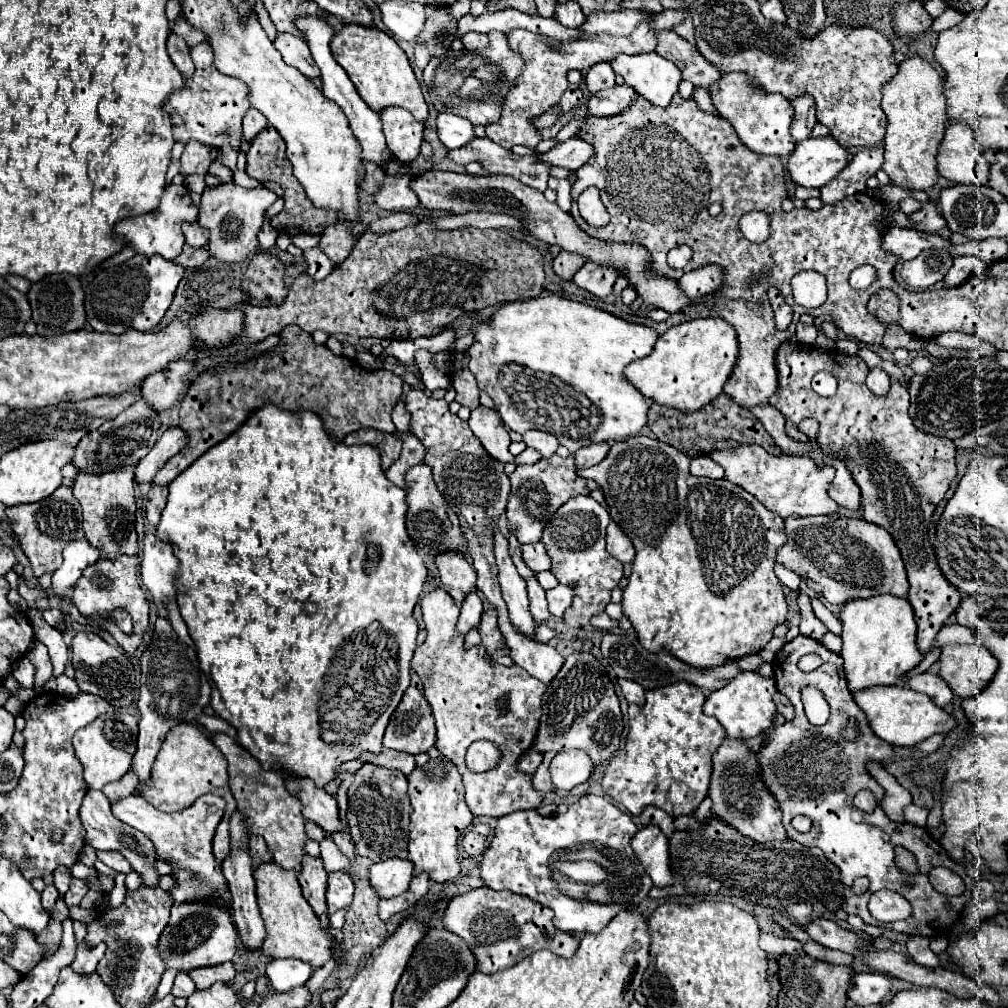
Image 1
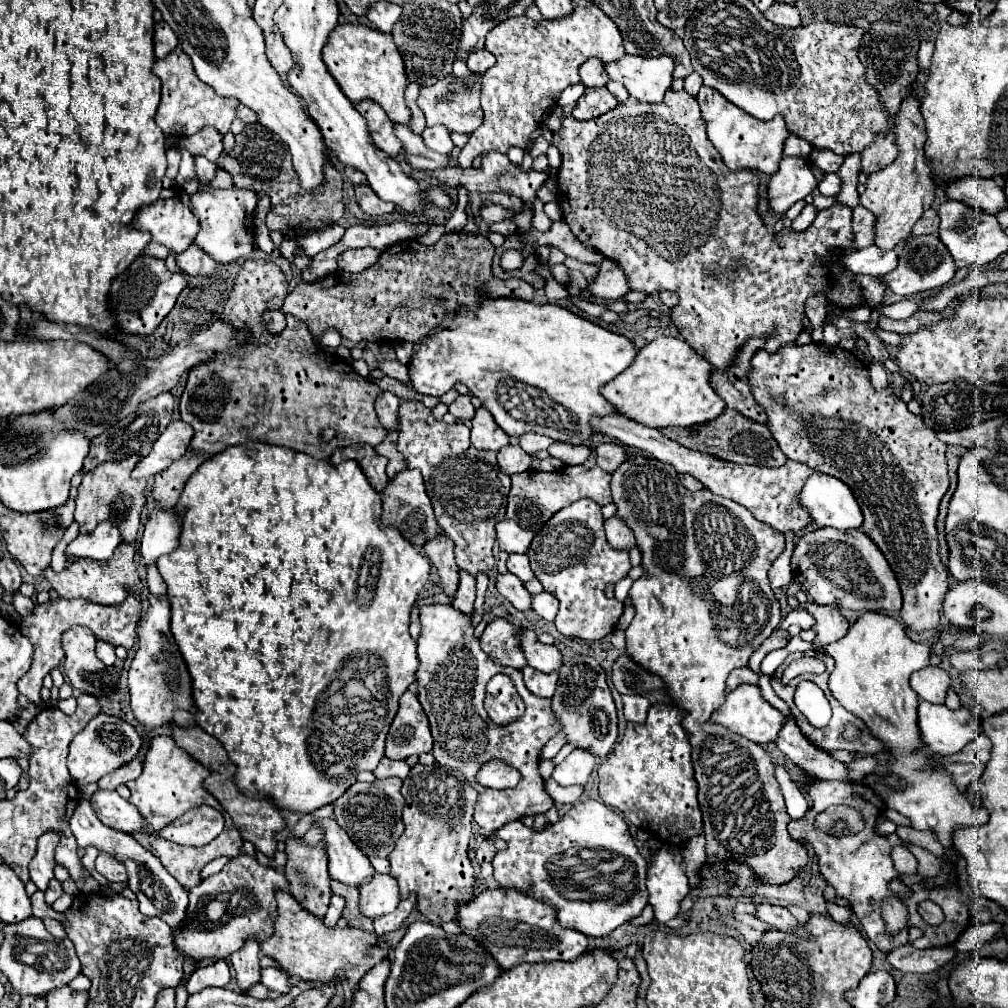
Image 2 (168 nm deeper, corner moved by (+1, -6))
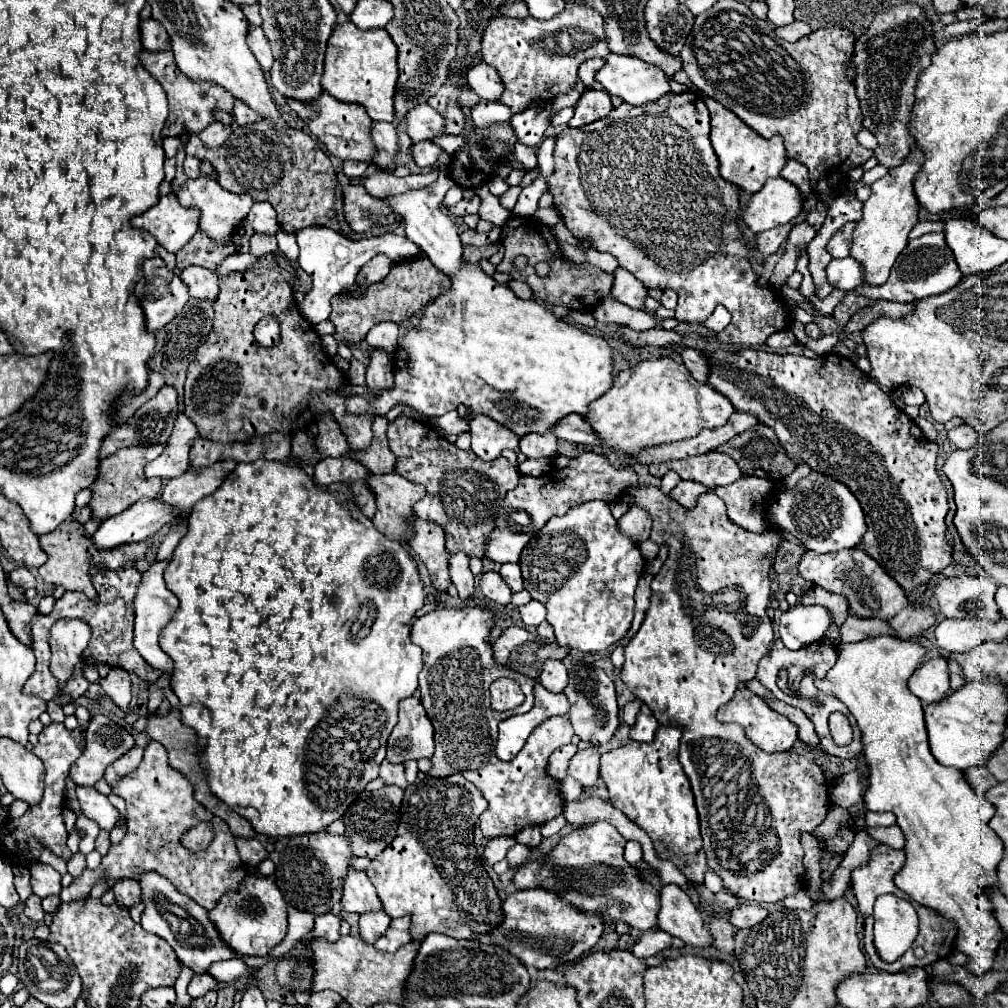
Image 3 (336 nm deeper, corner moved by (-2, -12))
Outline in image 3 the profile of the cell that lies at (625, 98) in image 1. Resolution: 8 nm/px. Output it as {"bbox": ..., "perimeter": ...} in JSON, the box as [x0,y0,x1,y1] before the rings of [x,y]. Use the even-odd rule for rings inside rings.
{"bbox":[569,89,613,127],"perimeter":[[[587,89],[575,105],[575,115],[569,121],[569,127],[583,127],[597,119],[603,119],[611,113],[613,103],[605,89]]]}

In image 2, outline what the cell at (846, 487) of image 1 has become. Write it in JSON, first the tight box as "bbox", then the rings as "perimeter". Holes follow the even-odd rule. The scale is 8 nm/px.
{"bbox":[802,473,862,531],"perimeter":[[[812,473],[808,477],[802,487],[802,507],[818,527],[848,531],[862,525],[862,511],[850,487],[832,475]]]}

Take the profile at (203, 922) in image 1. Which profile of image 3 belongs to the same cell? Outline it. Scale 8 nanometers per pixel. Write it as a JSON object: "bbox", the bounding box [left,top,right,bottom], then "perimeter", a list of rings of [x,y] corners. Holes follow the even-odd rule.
{"bbox":[209,875,287,955],"perimeter":[[[251,875],[239,883],[237,891],[227,891],[209,911],[225,945],[237,955],[267,955],[283,941],[283,923],[287,925],[287,903],[271,877]]]}

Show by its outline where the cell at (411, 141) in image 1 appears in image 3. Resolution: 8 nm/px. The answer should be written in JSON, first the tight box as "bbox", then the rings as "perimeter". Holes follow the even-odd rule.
{"bbox":[289,93,377,163],"perimeter":[[[321,93],[321,99],[317,103],[293,103],[289,101],[289,107],[307,123],[309,131],[327,145],[327,151],[341,159],[351,161],[365,161],[373,163],[373,157],[377,155],[375,143],[371,139],[371,125],[373,119],[367,115],[365,107],[357,103],[341,103],[329,93]]]}

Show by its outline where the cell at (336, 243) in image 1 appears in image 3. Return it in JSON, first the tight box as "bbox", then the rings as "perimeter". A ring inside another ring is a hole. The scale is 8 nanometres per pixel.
{"bbox":[357,255,391,287],"perimeter":[[[375,255],[369,263],[365,263],[363,267],[361,267],[361,271],[357,273],[357,285],[363,285],[363,287],[367,287],[367,285],[371,285],[371,283],[375,283],[375,281],[381,281],[387,273],[389,273],[389,269],[391,269],[391,259],[389,257],[385,257],[385,255]]]}

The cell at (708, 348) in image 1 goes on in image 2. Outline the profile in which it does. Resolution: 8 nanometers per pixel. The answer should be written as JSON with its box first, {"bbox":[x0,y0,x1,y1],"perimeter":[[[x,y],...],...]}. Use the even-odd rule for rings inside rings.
{"bbox":[600,337,726,427],"perimeter":[[[658,337],[642,347],[632,365],[606,383],[600,393],[616,407],[616,413],[646,427],[690,427],[716,419],[726,403],[708,383],[712,365],[700,357],[684,339]]]}

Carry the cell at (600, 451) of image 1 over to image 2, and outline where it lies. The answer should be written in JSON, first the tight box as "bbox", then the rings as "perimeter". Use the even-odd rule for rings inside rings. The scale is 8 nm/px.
{"bbox":[596,443,628,473],"perimeter":[[[620,443],[598,445],[596,447],[596,453],[598,453],[598,465],[606,473],[614,473],[614,469],[618,469],[618,465],[622,465],[622,461],[628,459],[628,451]]]}

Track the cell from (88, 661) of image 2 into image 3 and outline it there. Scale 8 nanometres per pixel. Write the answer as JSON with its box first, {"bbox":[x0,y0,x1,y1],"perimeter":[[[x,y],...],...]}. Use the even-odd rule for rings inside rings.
{"bbox":[51,619,91,681],"perimeter":[[[61,619],[51,627],[51,671],[59,681],[69,681],[77,665],[83,665],[83,651],[91,639],[91,629],[81,619]]]}

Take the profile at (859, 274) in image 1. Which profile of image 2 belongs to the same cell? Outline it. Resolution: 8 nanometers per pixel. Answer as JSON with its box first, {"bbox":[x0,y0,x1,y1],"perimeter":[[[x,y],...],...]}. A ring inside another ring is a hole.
{"bbox":[842,245,896,277],"perimeter":[[[876,245],[856,249],[856,253],[850,253],[842,257],[844,269],[854,275],[870,275],[880,277],[884,273],[890,273],[896,265],[896,249],[892,251],[880,251]]]}

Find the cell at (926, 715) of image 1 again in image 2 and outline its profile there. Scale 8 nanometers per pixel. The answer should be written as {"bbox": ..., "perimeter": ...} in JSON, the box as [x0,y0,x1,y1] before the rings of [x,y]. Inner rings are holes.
{"bbox":[918,701,982,755],"perimeter":[[[920,701],[918,725],[926,751],[932,755],[954,755],[962,751],[980,733],[982,711],[974,717],[968,707],[948,709],[946,705],[932,705]]]}

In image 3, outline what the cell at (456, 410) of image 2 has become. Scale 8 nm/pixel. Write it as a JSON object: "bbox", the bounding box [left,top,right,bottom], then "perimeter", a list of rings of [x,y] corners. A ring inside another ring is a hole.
{"bbox":[435,411,469,435],"perimeter":[[[449,411],[447,415],[441,415],[435,419],[435,427],[445,435],[451,435],[451,433],[457,435],[461,431],[469,431],[469,421],[459,417],[457,411]]]}

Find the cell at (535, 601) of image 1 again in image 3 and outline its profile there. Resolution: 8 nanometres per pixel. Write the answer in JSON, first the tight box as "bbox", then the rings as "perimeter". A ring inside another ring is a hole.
{"bbox":[481,571,513,605],"perimeter":[[[489,571],[489,573],[483,573],[481,575],[481,591],[487,599],[499,603],[499,605],[509,605],[511,603],[511,595],[513,591],[509,589],[509,585],[501,579],[499,573],[495,571]]]}

